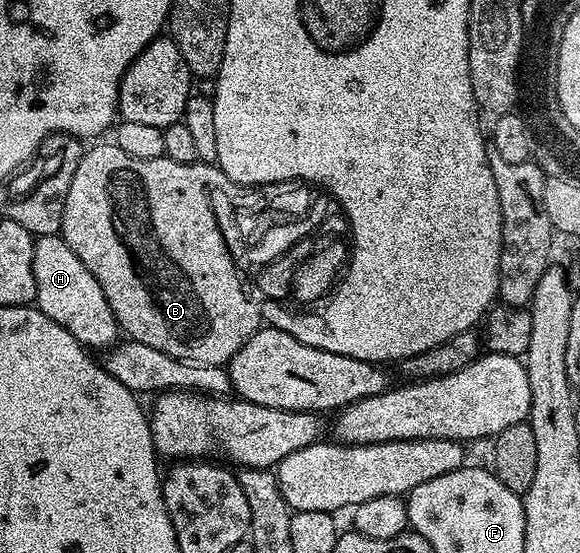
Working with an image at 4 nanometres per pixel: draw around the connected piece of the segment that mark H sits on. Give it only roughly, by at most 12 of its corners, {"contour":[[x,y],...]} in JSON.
{"contour":[[61,235],[35,239],[37,308],[83,348],[120,329]]}

